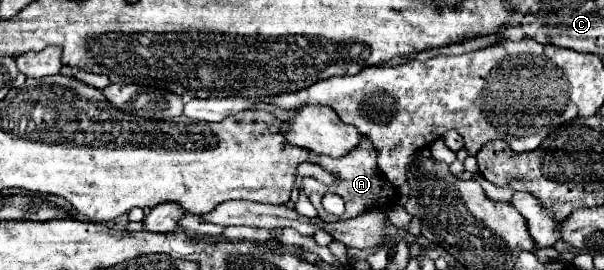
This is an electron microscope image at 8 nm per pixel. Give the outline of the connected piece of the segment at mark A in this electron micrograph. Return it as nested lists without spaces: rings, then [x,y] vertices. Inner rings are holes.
[[[364,137],[364,145],[360,145],[360,149],[354,149],[352,153],[348,153],[348,157],[332,159],[332,157],[320,155],[320,157],[318,157],[318,165],[324,167],[324,169],[328,169],[328,171],[332,171],[334,175],[340,177],[340,183],[336,183],[336,185],[332,185],[332,187],[326,187],[326,185],[322,185],[320,181],[310,179],[310,177],[304,179],[304,193],[308,195],[308,199],[310,199],[312,205],[316,207],[318,217],[324,219],[324,221],[344,221],[344,219],[348,219],[348,217],[356,217],[356,215],[364,213],[364,209],[368,209],[368,207],[372,207],[372,205],[380,205],[380,207],[392,205],[394,199],[396,199],[396,193],[394,193],[390,181],[386,181],[386,177],[378,171],[378,165],[376,165],[376,149],[372,149],[372,143],[368,141],[368,137]],[[326,193],[336,193],[336,195],[340,195],[340,197],[344,199],[344,205],[346,205],[344,215],[336,217],[336,215],[330,215],[330,213],[324,211],[324,207],[322,207],[322,197],[324,197]]]

